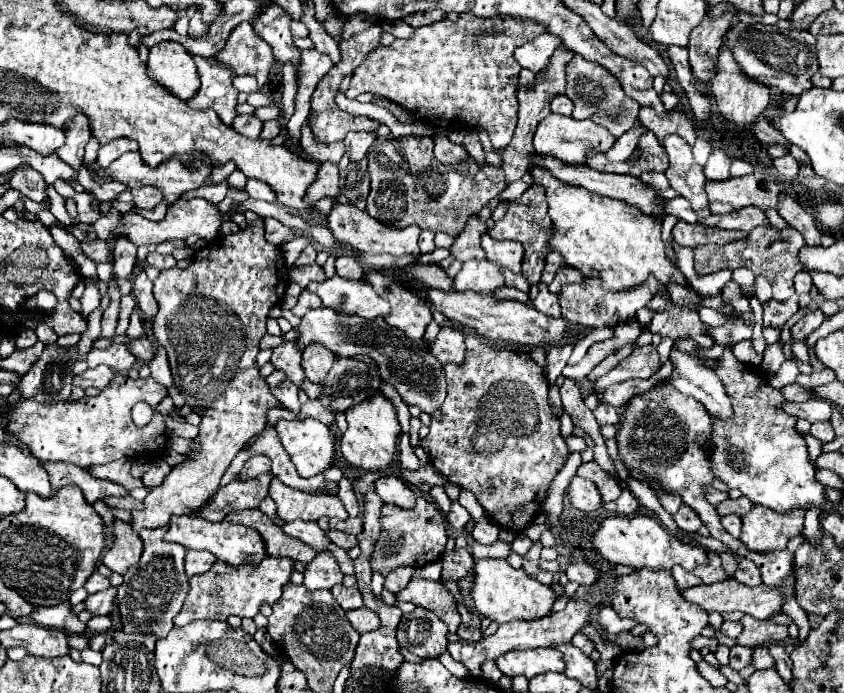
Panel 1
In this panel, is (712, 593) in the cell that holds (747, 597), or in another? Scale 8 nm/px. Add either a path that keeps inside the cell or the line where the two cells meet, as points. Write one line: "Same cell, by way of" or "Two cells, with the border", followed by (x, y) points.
Same cell, by way of (729, 597)

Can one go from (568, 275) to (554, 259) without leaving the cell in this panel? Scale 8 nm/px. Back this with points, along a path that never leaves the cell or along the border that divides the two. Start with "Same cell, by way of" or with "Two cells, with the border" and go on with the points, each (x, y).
Two cells, with the border (548, 285), (555, 279), (557, 272), (562, 267), (568, 265)

